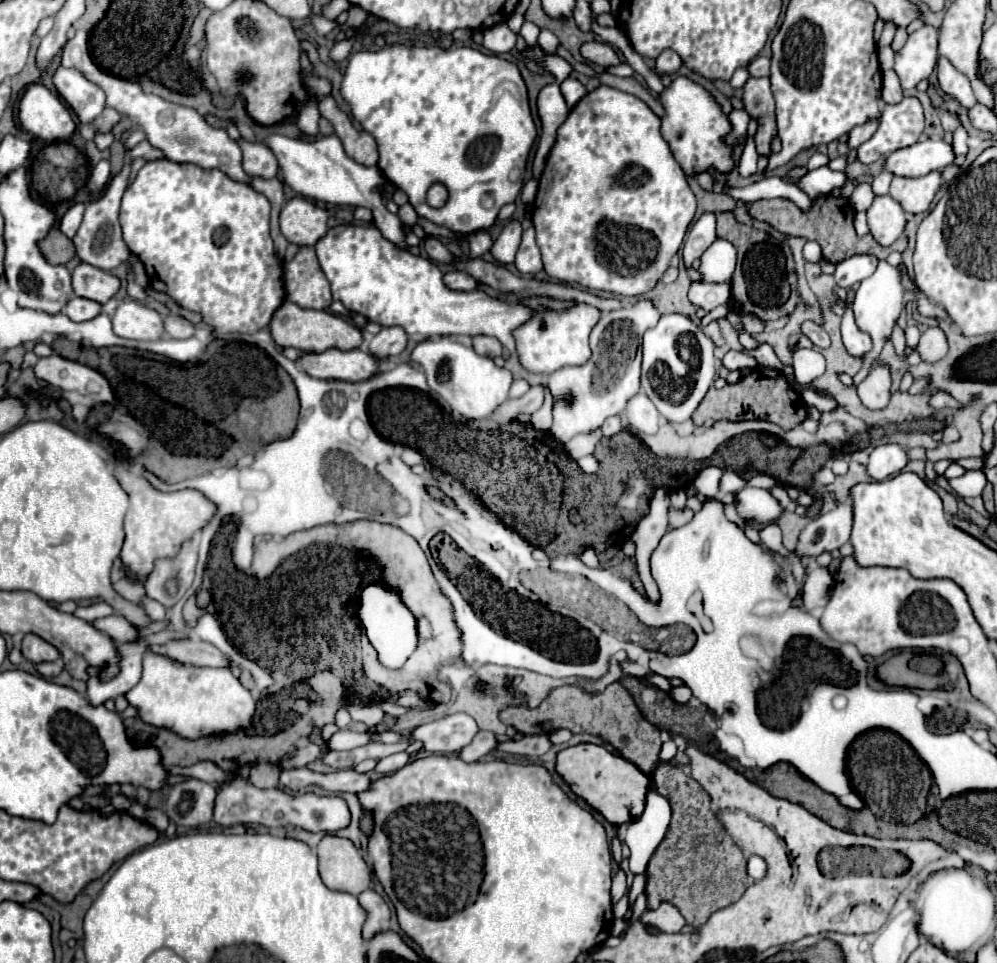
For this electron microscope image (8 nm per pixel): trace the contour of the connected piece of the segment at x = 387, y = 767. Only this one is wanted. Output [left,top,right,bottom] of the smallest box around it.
[375,753,409,775]

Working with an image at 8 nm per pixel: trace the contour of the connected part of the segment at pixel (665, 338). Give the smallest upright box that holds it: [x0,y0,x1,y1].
[641,315,715,423]

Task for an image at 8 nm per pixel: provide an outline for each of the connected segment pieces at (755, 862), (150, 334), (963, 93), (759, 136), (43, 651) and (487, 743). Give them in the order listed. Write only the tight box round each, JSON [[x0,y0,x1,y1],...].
[[747,855,767,881],[113,301,165,341],[937,57,975,109],[743,77,777,157],[21,633,59,663],[459,731,499,763]]

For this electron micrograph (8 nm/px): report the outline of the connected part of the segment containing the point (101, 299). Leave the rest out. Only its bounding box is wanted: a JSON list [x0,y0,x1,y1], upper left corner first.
[73,263,121,305]

